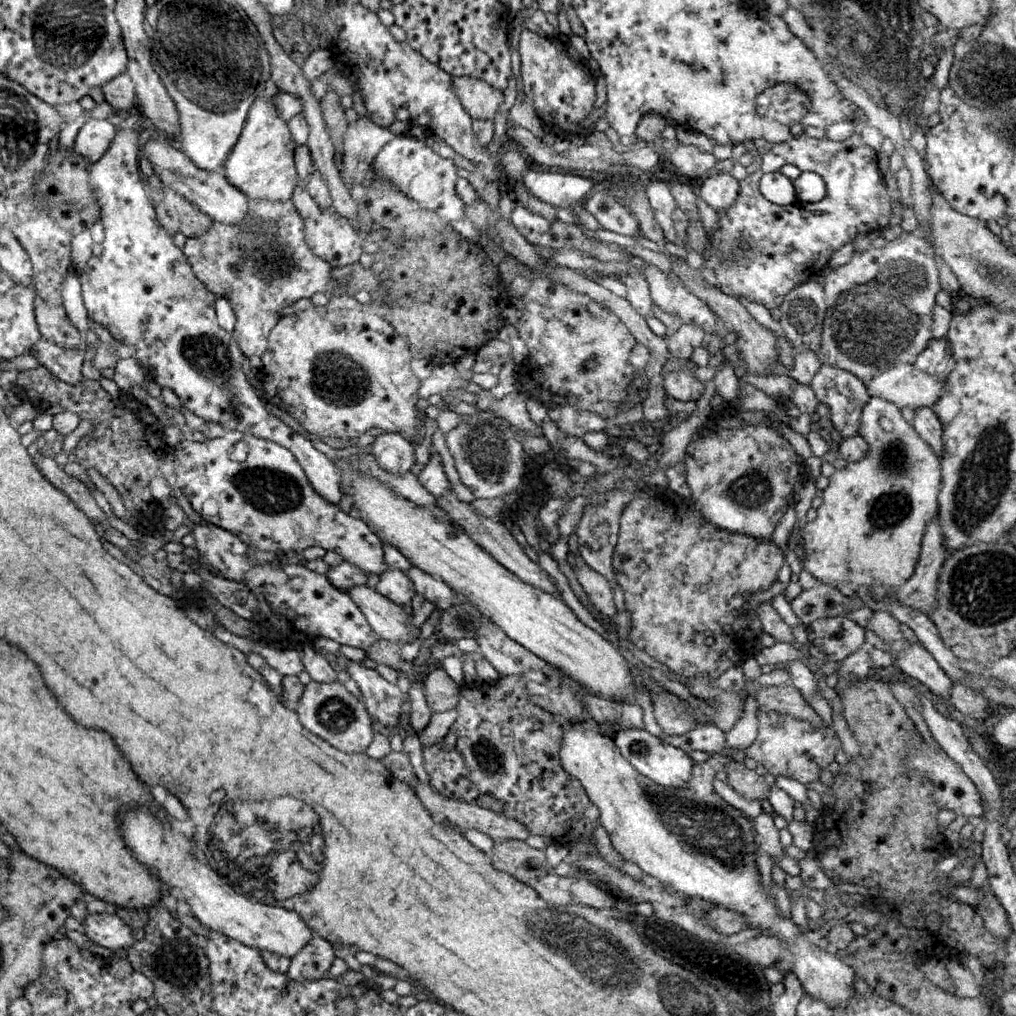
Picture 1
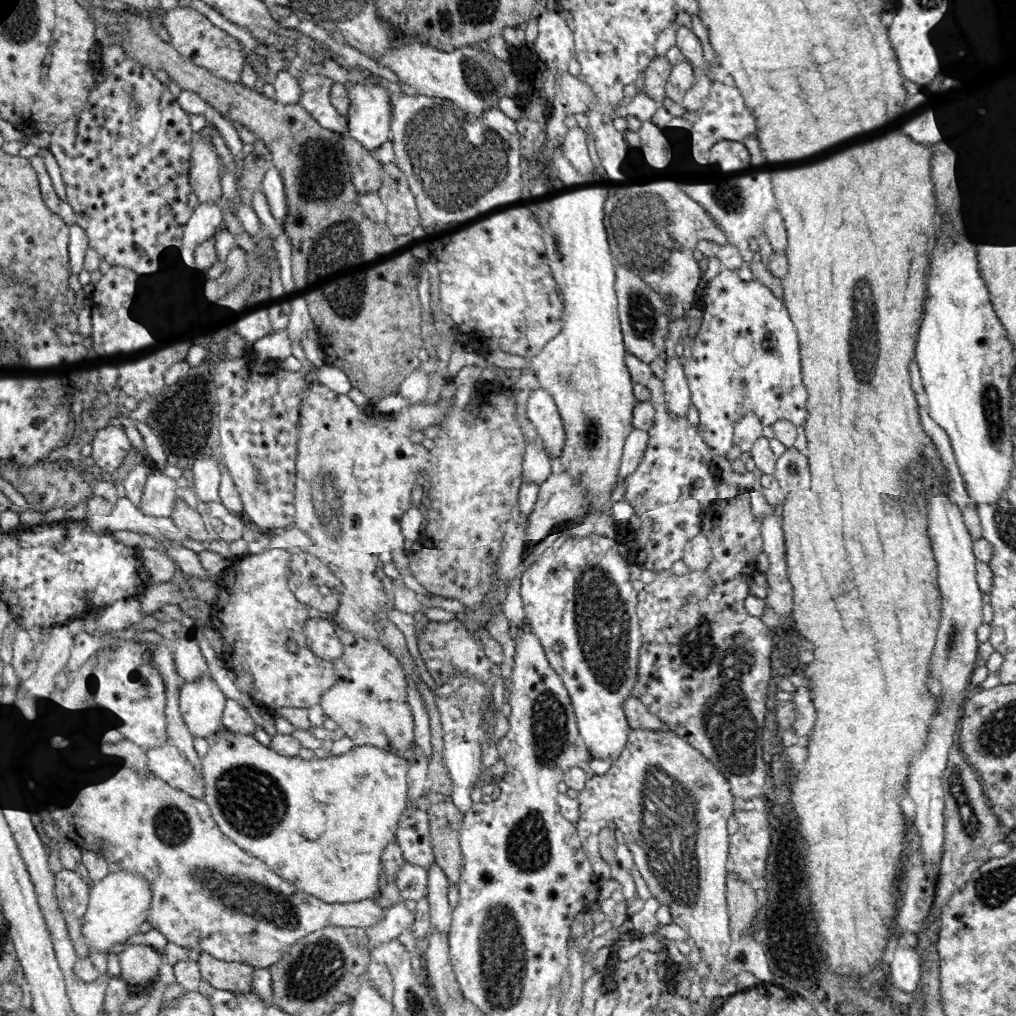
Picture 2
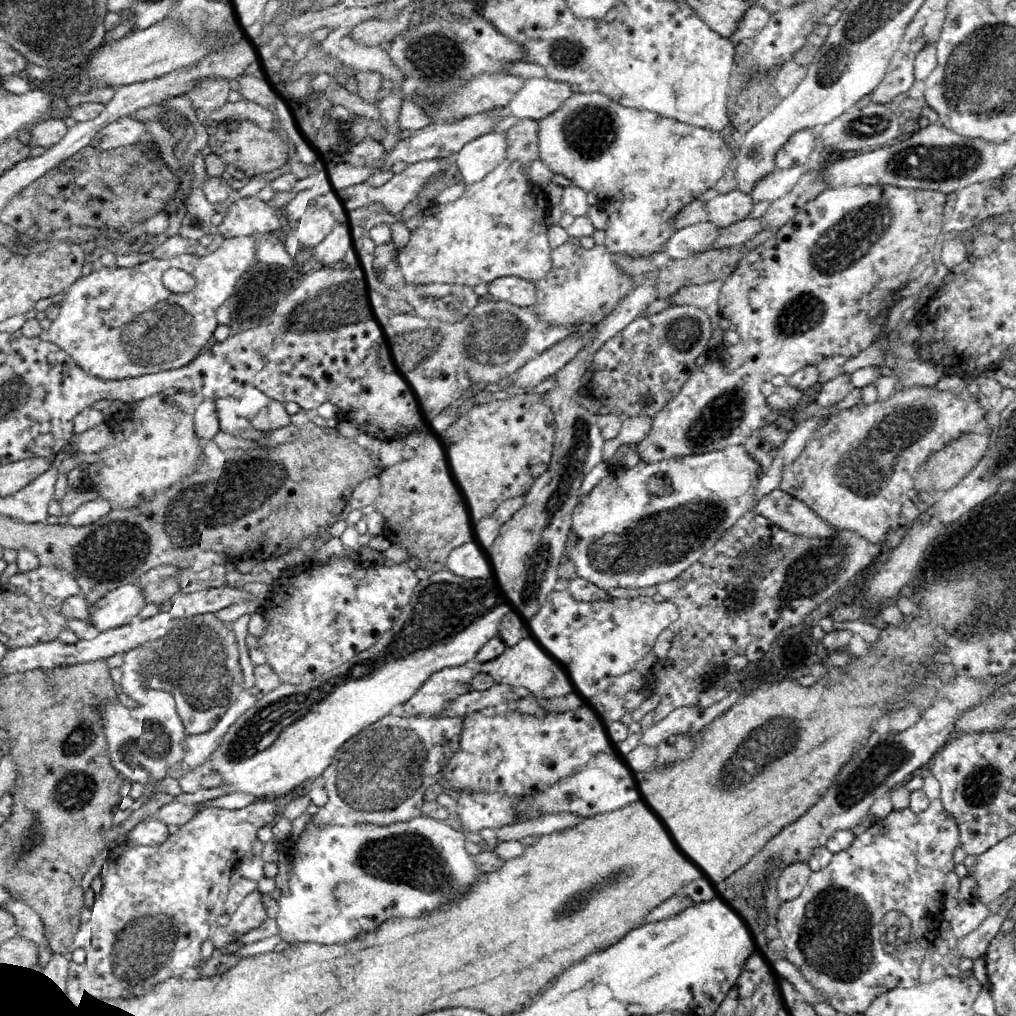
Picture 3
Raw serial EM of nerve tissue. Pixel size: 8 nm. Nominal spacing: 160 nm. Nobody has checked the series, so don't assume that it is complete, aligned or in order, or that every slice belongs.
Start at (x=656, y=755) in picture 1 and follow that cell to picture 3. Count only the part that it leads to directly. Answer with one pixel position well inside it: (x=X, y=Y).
(x=629, y=537)

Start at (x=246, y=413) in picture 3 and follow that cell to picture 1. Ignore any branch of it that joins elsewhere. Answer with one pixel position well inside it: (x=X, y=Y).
(x=561, y=190)

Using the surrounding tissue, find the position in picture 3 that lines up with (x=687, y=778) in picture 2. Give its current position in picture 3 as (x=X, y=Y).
(x=842, y=495)

